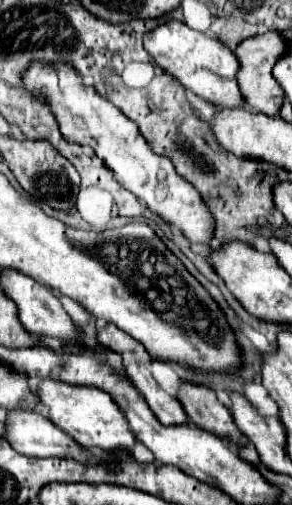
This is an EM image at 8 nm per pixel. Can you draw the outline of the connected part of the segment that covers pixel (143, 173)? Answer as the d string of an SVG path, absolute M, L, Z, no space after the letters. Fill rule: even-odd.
M31 65L23 79L31 93L41 95L43 91L43 95L49 99L65 139L91 147L125 189L129 189L169 225L177 227L189 243L205 245L211 253L211 239L215 235L211 209L207 207L199 191L173 169L173 163L167 157L155 155L151 151L133 121L129 121L115 105L97 95L93 87L85 87L81 83L81 77L69 65Z

